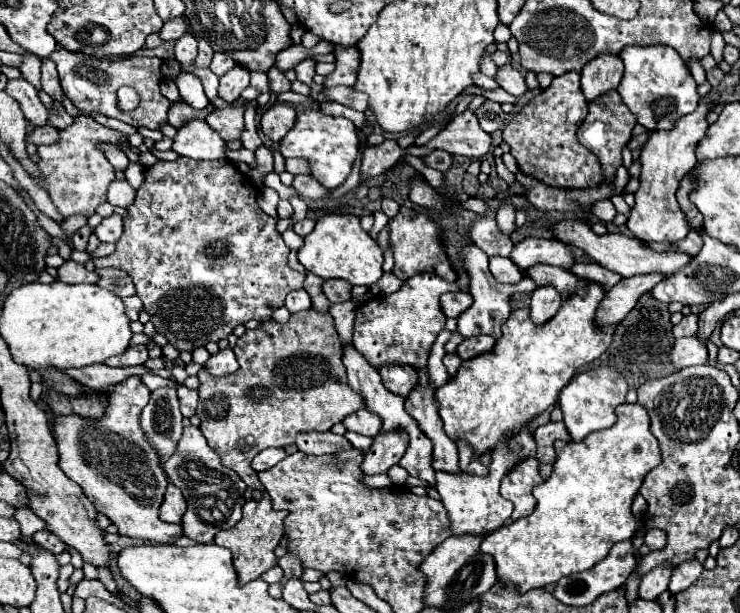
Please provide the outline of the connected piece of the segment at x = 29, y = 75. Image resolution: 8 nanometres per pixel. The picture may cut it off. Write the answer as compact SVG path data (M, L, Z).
M24 53L22 55L22 67L20 67L20 71L38 89L40 89L40 65L42 63L40 63L40 59L36 55L32 55L32 53Z

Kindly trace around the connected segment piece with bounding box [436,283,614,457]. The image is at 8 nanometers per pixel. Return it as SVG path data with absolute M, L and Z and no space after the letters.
M598 283L590 285L590 293L582 293L582 297L570 297L566 303L562 303L558 317L554 317L554 321L542 325L542 329L532 325L528 309L512 311L508 321L502 325L504 335L496 341L494 351L478 355L468 361L462 361L458 373L454 377L450 377L448 383L436 391L436 401L440 405L438 413L442 417L444 431L448 433L448 437L452 441L458 441L458 439L466 441L474 449L474 455L480 457L480 455L496 449L498 443L506 443L506 437L520 433L520 429L528 421L532 421L542 411L552 407L558 399L560 389L574 377L574 373L578 369L582 369L584 365L592 363L594 359L598 359L612 341L614 327L598 329L594 325L594 313L596 313L598 303L602 301L602 297L604 297L604 289Z

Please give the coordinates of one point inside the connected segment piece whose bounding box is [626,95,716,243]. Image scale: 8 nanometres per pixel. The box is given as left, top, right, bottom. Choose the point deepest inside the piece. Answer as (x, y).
(669, 155)

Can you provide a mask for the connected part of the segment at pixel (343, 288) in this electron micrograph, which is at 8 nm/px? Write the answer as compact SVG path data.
M326 279L322 283L322 291L330 299L330 303L348 301L350 299L350 289L352 289L352 285L342 281L342 279Z

